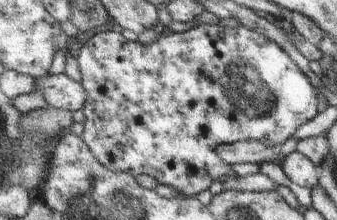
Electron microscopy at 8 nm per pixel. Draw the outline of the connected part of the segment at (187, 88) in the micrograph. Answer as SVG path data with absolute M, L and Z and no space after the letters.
M199 23L187 31L180 33L161 33L157 39L150 44L140 43L138 40L127 40L120 33L113 31L106 31L95 34L89 38L84 46L80 49L78 56L78 67L80 68L80 80L87 91L87 103L82 110L85 115L84 130L82 138L85 143L91 148L93 155L111 171L119 171L119 173L130 173L135 177L140 175L148 175L153 177L155 183L172 187L177 191L173 198L192 197L201 191L209 188L213 181L222 182L223 190L237 190L243 192L262 192L274 191L277 185L268 176L261 174L250 174L248 176L237 176L233 173L231 167L221 162L217 157L215 147L217 145L225 145L230 143L237 143L242 141L255 140L259 143L270 145L282 144L291 135L295 133L299 126L305 124L307 121L313 119L318 113L316 93L309 80L299 69L297 65L285 55L285 51L281 51L273 41L265 39L263 35L259 35L256 31L251 31L245 26L237 26L235 28L228 28L219 24L201 24Z

